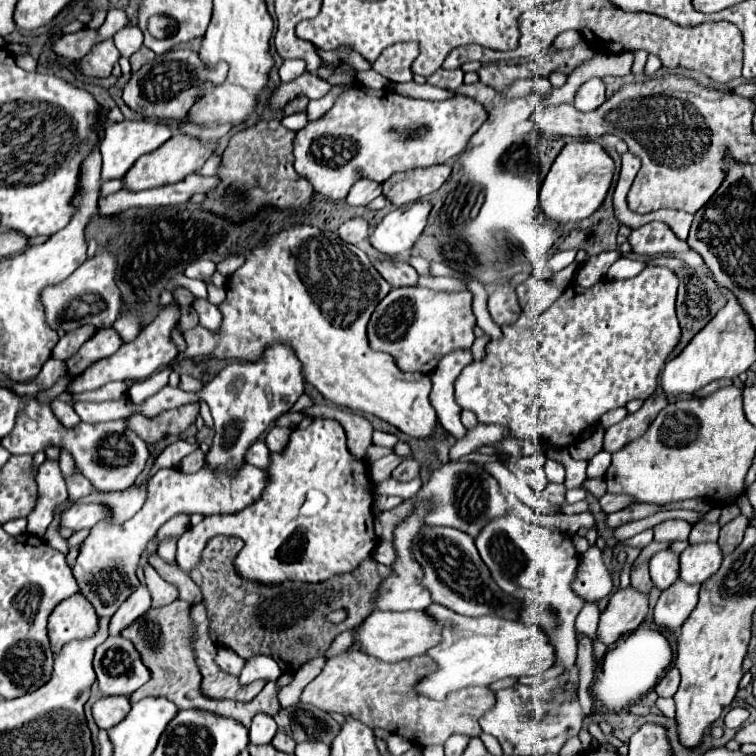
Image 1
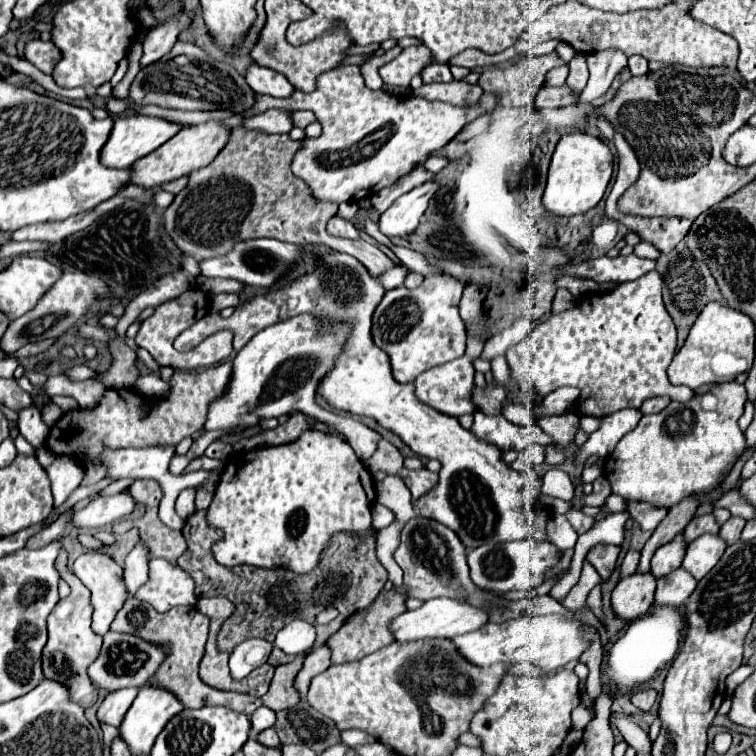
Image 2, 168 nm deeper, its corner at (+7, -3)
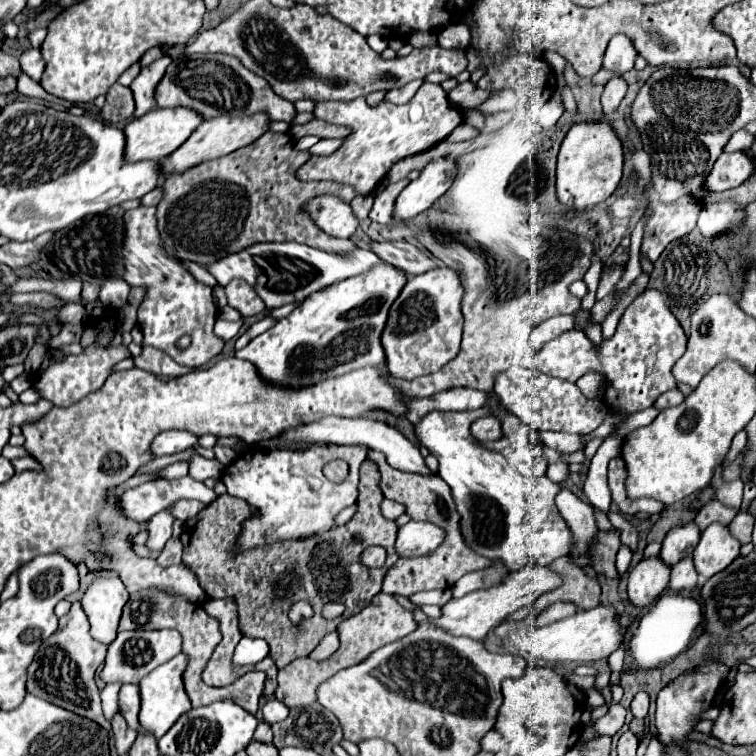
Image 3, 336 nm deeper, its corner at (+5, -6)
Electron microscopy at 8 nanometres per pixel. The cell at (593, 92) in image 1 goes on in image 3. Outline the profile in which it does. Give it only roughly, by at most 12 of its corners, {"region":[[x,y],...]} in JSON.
{"region":[[615,35],[609,41],[603,67],[621,77],[633,69],[637,51],[631,39]]}

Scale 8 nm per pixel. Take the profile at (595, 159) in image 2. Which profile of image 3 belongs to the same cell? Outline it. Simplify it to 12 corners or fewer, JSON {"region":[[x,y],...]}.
{"region":[[577,123],[557,157],[557,199],[611,197],[623,149],[609,123]]}

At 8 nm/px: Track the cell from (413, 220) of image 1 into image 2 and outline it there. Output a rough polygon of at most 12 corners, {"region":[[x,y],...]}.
{"region":[[427,180],[399,196],[381,216],[385,236],[413,234],[439,190]]}

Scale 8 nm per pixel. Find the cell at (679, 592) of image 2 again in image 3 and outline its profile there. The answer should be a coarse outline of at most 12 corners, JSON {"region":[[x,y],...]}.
{"region":[[691,557],[671,567],[669,591],[685,593],[697,585]]}

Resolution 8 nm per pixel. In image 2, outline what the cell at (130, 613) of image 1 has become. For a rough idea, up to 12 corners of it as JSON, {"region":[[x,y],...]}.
{"region":[[139,540],[125,558],[129,596],[149,578],[149,548]]}

